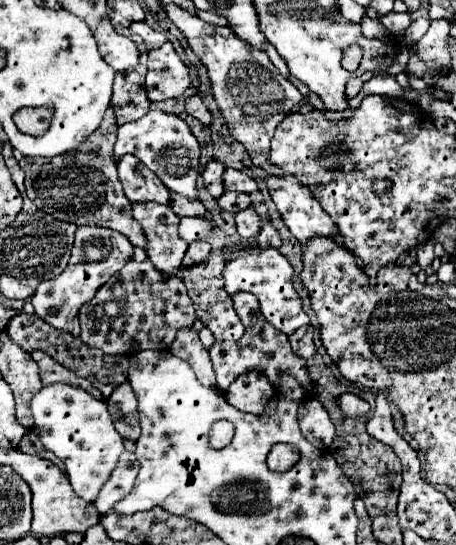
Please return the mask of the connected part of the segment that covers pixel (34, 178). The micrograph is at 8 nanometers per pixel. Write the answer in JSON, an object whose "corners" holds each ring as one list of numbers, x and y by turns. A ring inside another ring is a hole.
{"corners":[[109,107,109,111,103,117,101,127,85,141,85,145,77,147,77,151,73,153,65,153,65,155,57,155,53,159,41,159,41,157,23,157,19,161,19,167,25,171,25,187,27,187,27,197,45,213,53,215,55,219,67,221,67,223,75,223,75,225,99,225,99,227,109,227,115,229,119,233,123,233,135,247,145,247,145,235,141,231,141,227,137,227,137,221,133,219,129,207,129,199,123,193,121,181,117,179,117,167,113,163,113,143,115,143,115,135,117,135,117,123,115,123,115,115,113,109]]}

